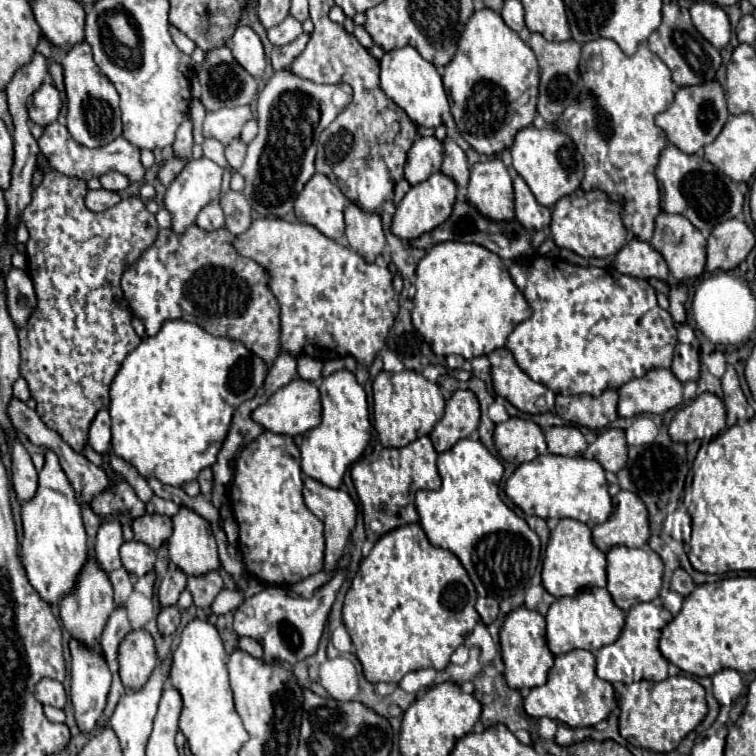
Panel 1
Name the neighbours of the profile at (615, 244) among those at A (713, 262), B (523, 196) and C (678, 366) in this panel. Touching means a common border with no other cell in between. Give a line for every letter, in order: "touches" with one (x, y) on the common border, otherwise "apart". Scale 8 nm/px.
A: apart
B: touches (550, 218)
C: apart

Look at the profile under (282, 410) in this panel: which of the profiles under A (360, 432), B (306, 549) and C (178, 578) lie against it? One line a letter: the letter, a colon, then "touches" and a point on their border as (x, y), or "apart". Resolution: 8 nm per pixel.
A: touches (321, 410)
B: touches (278, 433)
C: apart

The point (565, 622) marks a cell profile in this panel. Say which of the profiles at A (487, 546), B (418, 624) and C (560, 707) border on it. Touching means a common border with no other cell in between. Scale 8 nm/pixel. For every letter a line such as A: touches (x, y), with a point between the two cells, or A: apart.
A: apart
B: apart
C: touches (574, 649)

